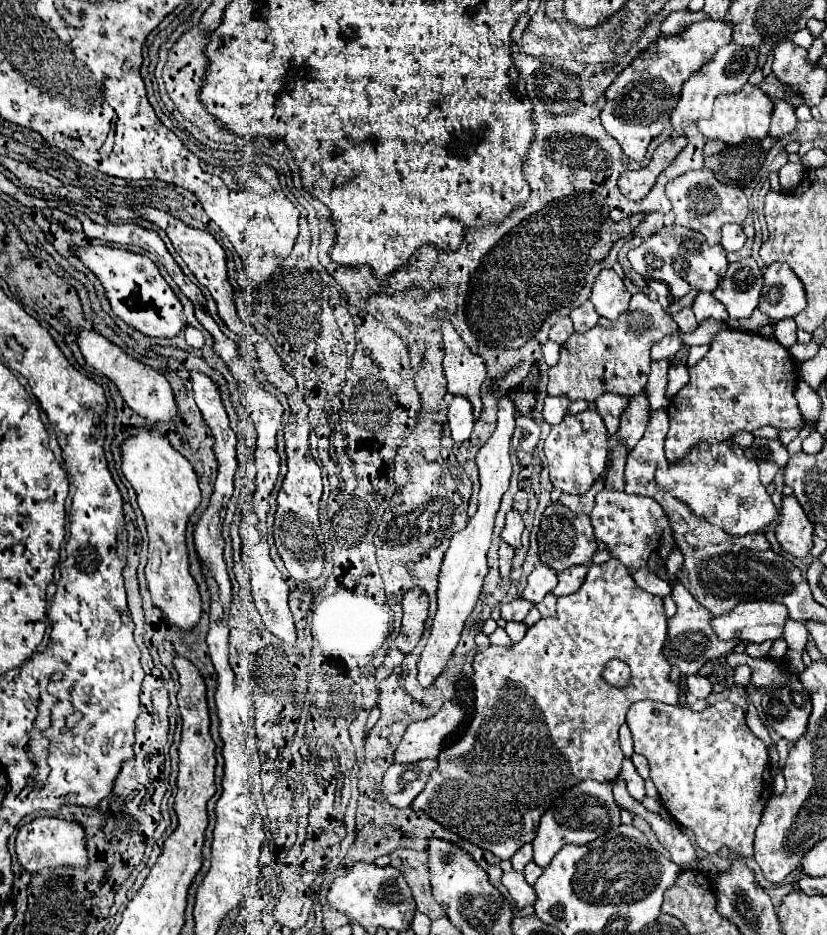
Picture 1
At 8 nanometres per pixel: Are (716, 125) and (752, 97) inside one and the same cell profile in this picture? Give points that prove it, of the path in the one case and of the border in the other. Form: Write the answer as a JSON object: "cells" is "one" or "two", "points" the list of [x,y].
{"cells":"one","points":[[734,109]]}

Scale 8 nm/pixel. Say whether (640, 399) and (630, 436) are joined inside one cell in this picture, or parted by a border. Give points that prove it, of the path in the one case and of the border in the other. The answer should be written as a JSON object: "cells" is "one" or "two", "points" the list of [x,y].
{"cells":"one","points":[[634,419]]}

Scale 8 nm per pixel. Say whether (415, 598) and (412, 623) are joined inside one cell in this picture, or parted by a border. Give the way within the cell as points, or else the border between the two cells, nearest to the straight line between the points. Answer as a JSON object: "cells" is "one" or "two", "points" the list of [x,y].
{"cells":"one","points":[[415,611]]}

